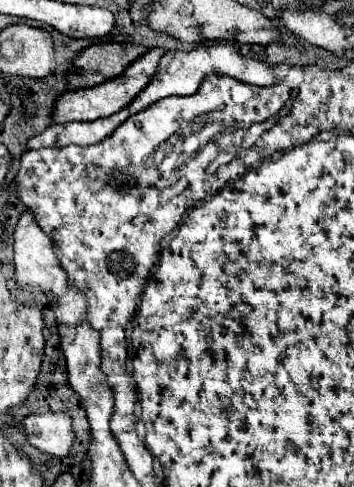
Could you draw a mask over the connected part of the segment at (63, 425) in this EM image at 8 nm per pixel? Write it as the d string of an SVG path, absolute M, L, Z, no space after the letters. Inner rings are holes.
M64 412L30 414L20 424L28 442L50 456L66 456L74 442L72 418Z

